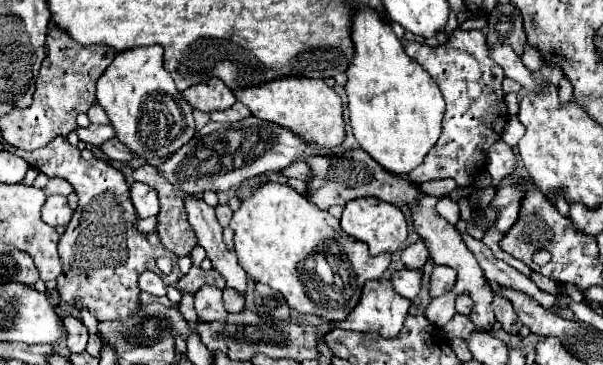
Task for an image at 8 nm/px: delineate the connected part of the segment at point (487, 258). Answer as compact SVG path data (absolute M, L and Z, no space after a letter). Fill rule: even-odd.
M460 220L454 228L460 232L462 236L462 242L466 244L466 248L476 256L480 268L484 270L484 276L488 282L496 282L498 286L510 286L510 288L520 288L522 292L534 296L542 306L546 306L548 310L552 310L554 306L554 296L542 292L536 288L536 284L528 278L528 276L522 276L518 270L510 268L508 264L504 264L502 260L496 260L490 252L490 248L480 242L480 240L474 240L472 236L466 234L466 222Z

